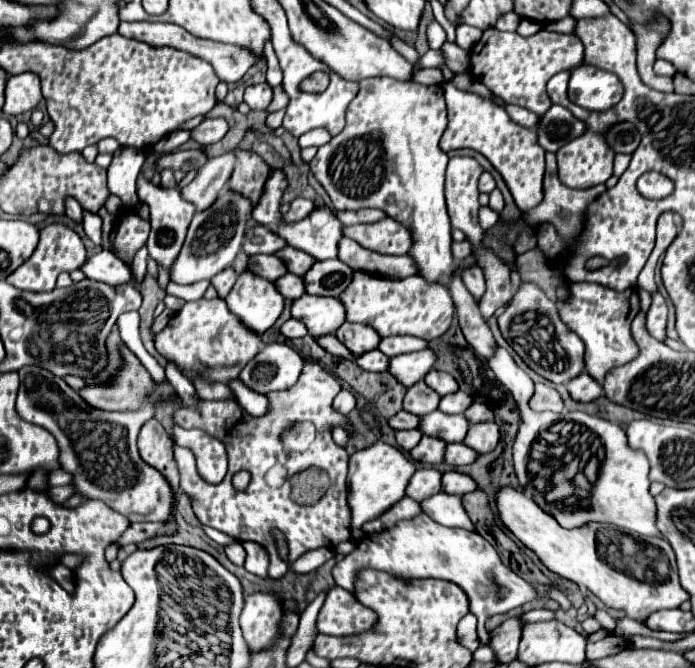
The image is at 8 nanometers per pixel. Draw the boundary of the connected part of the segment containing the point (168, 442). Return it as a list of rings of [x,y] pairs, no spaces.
[[[147,420],[141,430],[139,430],[139,452],[141,458],[145,462],[149,462],[149,466],[161,470],[161,474],[165,474],[165,478],[169,478],[171,486],[175,490],[179,490],[179,482],[177,482],[177,464],[173,462],[173,440],[169,438],[169,434],[165,432],[165,428],[155,420]]]

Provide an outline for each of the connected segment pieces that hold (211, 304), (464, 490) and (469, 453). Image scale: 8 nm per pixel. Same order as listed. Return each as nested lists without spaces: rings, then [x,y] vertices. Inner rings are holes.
[[[201,298],[197,302],[187,302],[181,312],[169,320],[169,324],[155,336],[155,348],[161,356],[173,360],[189,378],[193,376],[193,370],[201,370],[209,380],[229,382],[237,378],[243,366],[261,350],[261,338],[235,318],[223,298]],[[201,354],[229,354],[229,358],[199,358]]]
[[[455,470],[443,474],[443,492],[465,496],[473,490],[477,490],[477,482],[471,476],[467,476],[463,472],[455,472]]]
[[[459,442],[459,444],[447,444],[445,450],[445,462],[451,466],[465,466],[465,464],[473,464],[477,460],[477,452],[471,450],[467,444]]]

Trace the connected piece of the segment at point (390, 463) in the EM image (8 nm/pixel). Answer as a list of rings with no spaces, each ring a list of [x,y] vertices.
[[[375,442],[373,446],[355,452],[349,460],[349,506],[351,506],[351,528],[359,530],[365,522],[379,518],[385,510],[405,498],[409,478],[415,474],[415,462],[409,460],[401,450],[385,442]]]

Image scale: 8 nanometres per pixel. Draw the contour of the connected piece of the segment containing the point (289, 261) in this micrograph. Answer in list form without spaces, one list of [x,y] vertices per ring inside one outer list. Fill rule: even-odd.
[[[285,246],[285,250],[279,250],[277,256],[285,262],[287,270],[297,276],[303,276],[315,262],[315,258],[311,258],[309,254],[303,254],[303,250],[297,250],[291,246]]]

